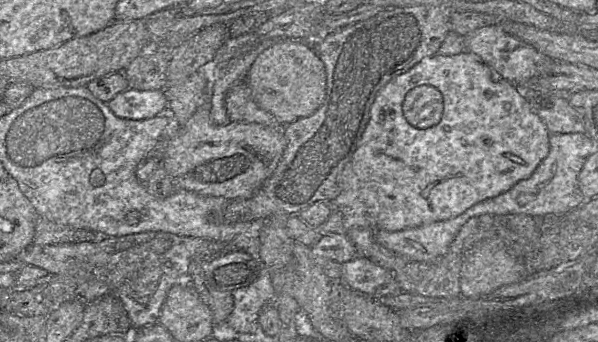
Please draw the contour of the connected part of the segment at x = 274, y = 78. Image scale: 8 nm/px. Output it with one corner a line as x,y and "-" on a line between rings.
281,40
260,53
252,63
247,84
256,104
271,113
282,125
311,116
322,105
326,93
326,71
318,53
301,40

